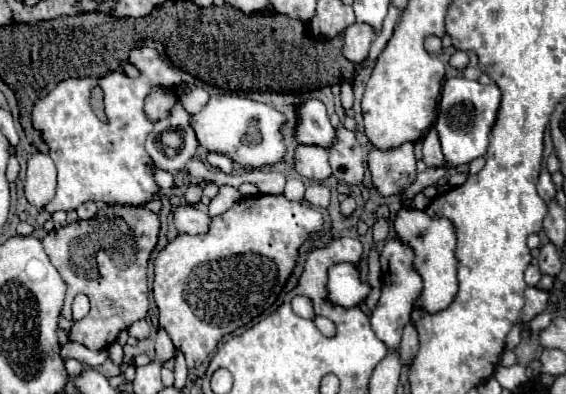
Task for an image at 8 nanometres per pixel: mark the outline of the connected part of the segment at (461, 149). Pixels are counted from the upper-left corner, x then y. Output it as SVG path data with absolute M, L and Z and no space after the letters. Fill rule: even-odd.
M450 77L444 81L434 127L440 135L442 153L444 153L444 161L448 169L466 165L472 159L486 155L486 149L490 143L490 131L496 123L498 109L500 109L500 97L502 93L496 83L482 85L466 77Z

